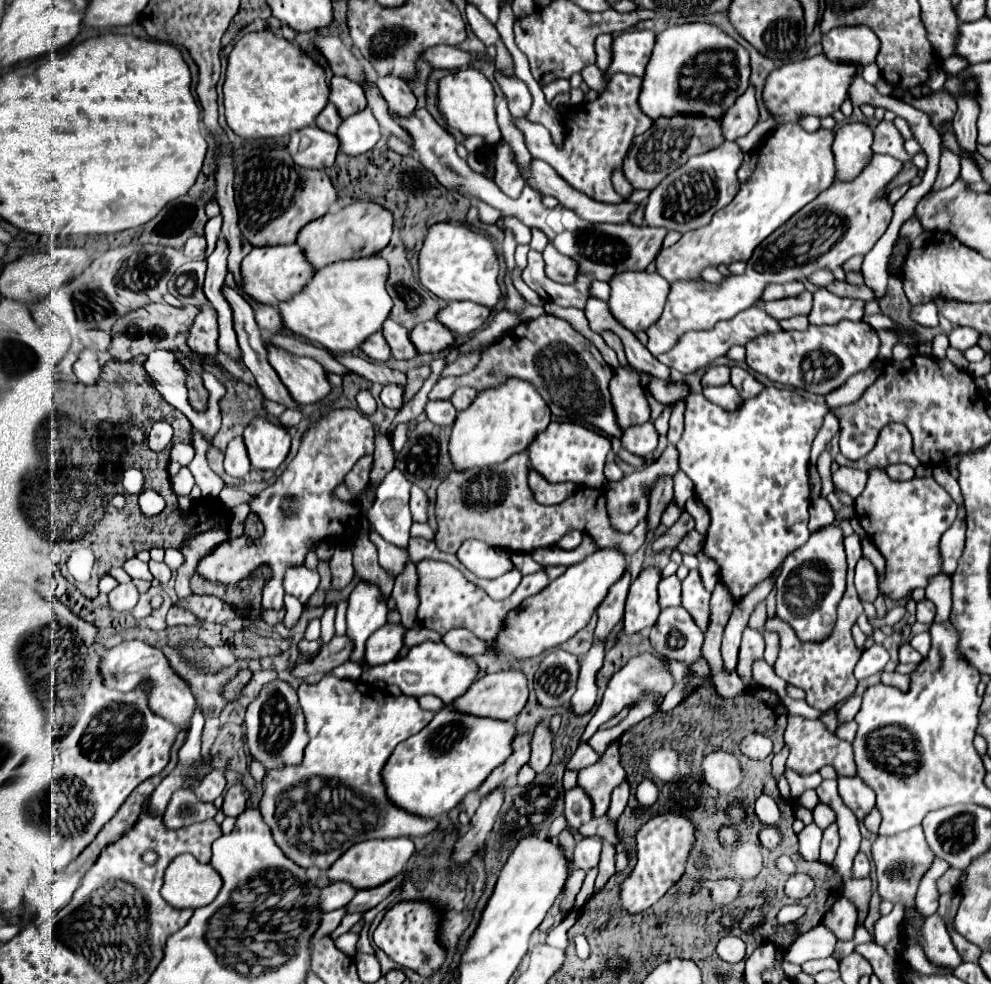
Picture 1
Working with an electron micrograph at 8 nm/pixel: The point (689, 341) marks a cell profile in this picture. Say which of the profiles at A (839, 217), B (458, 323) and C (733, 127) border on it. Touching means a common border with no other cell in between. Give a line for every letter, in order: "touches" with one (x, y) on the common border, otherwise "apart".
A: touches (706, 328)
B: apart
C: apart

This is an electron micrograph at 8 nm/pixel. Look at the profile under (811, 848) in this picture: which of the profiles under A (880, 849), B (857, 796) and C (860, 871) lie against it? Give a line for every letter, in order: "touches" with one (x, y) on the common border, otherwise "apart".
A: apart
B: apart
C: apart

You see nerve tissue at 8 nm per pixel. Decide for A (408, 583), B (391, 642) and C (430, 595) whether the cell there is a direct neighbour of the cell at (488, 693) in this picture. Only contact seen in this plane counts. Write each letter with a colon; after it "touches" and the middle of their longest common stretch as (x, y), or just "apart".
A: apart
B: apart
C: apart

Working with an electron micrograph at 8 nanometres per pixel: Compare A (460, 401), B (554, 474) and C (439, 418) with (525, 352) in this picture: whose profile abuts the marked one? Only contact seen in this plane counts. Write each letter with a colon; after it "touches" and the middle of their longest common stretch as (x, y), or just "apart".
A: touches (461, 387)
B: touches (583, 425)
C: touches (439, 399)

